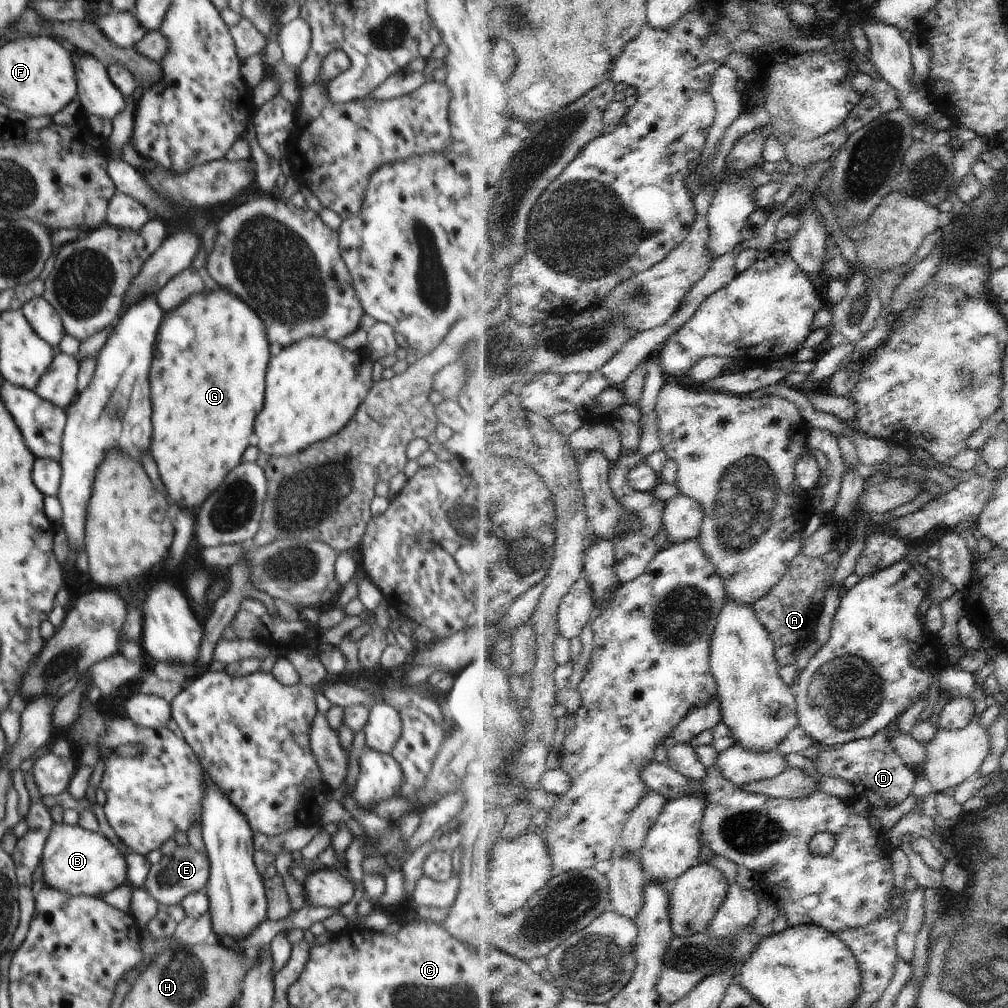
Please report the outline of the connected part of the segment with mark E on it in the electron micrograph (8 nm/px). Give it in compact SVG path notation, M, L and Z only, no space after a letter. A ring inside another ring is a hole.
M177 846L170 856L162 855L160 862L151 864L144 880L143 889L163 907L180 905L192 892L204 891L209 879L210 863L208 855L198 852L194 846Z

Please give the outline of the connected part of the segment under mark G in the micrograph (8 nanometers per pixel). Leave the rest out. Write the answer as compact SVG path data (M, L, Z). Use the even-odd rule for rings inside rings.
M218 288L214 292L202 292L202 294L192 294L182 308L178 306L172 312L164 314L160 332L158 332L158 344L154 348L154 360L152 360L152 368L150 368L150 386L152 386L152 426L154 426L154 436L152 436L152 456L158 464L158 472L162 478L162 484L166 488L166 492L170 494L170 498L176 500L176 504L180 504L184 510L196 510L199 506L212 494L220 488L222 480L226 478L226 474L240 462L242 452L248 448L250 444L250 436L252 436L252 426L254 420L258 416L258 412L262 410L262 402L264 402L264 372L268 366L268 358L270 358L270 346L268 346L268 338L266 338L266 326L264 322L258 318L258 314L242 300L238 300L238 296Z

